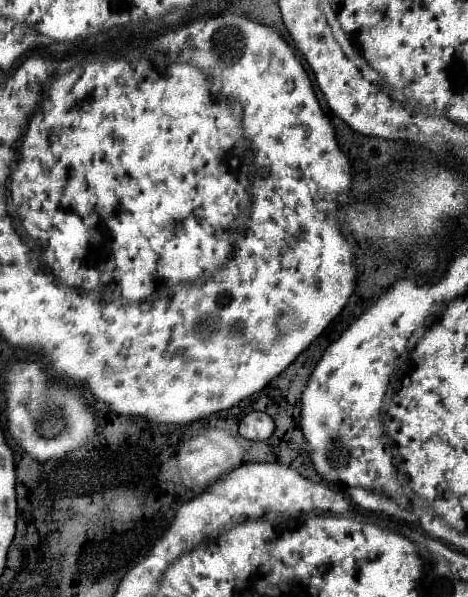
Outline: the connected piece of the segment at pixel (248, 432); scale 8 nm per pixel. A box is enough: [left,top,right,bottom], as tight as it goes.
[239,412,275,440]

